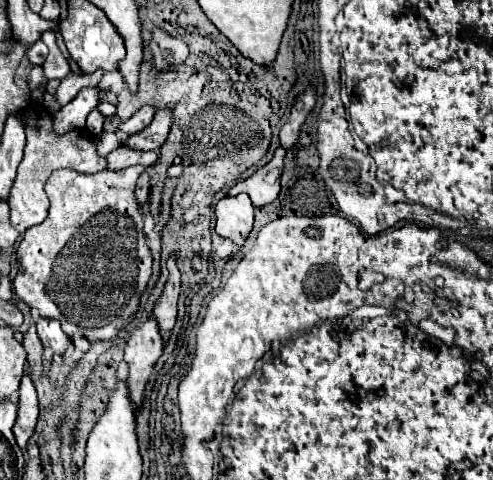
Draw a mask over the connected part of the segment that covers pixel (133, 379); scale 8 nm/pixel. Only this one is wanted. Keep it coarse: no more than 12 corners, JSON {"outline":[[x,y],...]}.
{"outline":[[155,319],[129,337],[125,383],[135,411],[161,355],[163,341]]}

